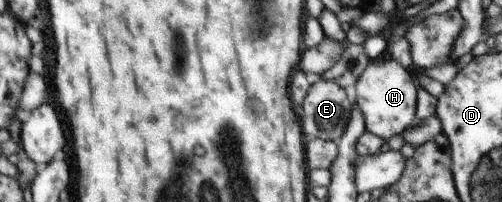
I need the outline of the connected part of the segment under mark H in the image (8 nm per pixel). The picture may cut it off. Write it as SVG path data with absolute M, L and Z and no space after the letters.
M394 60L369 61L354 83L354 88L356 107L362 113L367 132L380 137L385 142L393 135L405 133L413 125L417 117L418 89L415 89L409 73Z

